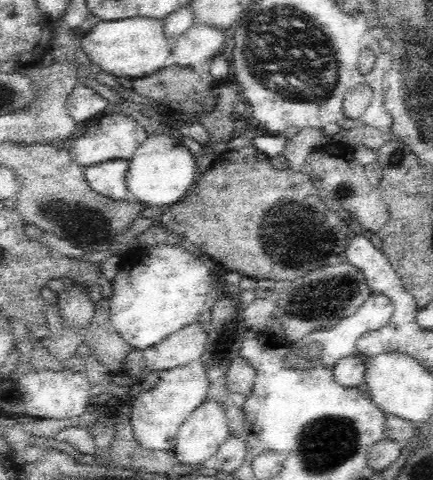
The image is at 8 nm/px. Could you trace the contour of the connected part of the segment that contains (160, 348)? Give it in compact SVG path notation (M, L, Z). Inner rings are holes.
M196 321L146 347L143 350L145 372L168 370L199 359L205 351L207 336L208 333Z

